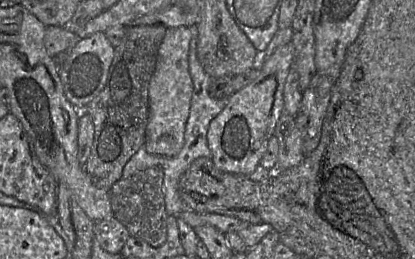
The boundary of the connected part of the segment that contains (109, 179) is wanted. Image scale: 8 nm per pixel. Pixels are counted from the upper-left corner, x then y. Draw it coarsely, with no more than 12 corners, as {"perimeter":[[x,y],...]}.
{"perimeter":[[125,28],[83,110],[85,170],[110,192],[145,146],[149,83],[166,30]]}

